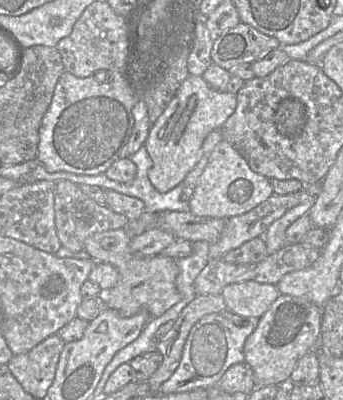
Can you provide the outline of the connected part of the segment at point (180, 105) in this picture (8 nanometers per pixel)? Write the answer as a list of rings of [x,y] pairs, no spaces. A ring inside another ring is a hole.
[[[202,76],[186,77],[162,114],[151,125],[144,142],[152,161],[148,177],[158,192],[167,193],[183,182],[199,161],[206,136],[222,127],[234,113],[236,105],[236,95],[212,89]]]

